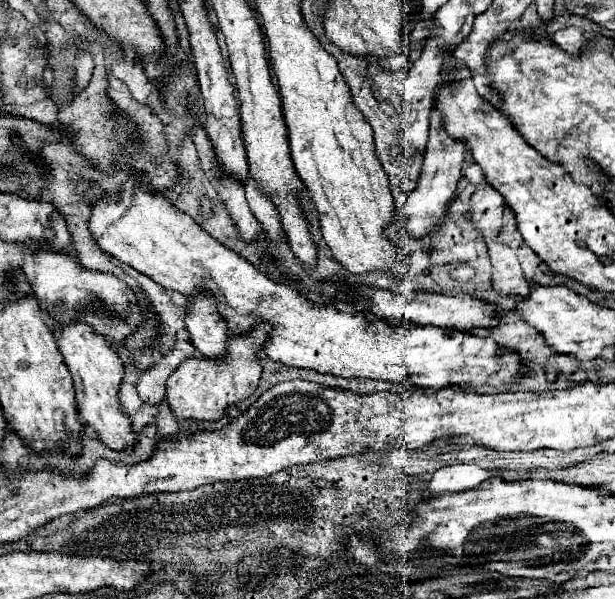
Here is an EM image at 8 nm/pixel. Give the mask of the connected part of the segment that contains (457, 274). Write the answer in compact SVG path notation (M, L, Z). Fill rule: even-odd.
M460 263L460 265L454 265L450 275L456 279L456 281L468 281L474 277L474 269L468 265L468 263Z

